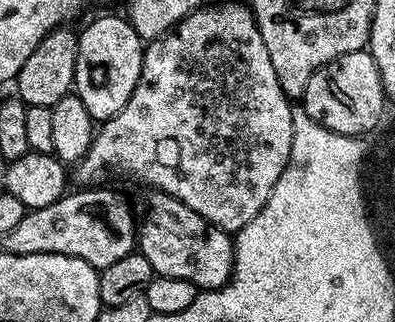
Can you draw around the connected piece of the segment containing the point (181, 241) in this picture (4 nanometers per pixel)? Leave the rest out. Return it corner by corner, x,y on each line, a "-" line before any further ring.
162,192
152,193
148,200
148,218
138,223
137,226
137,250
153,264
156,275
161,278
176,278
177,280
189,280
200,291
218,290
219,287
231,281
231,271
235,269
235,244
232,235
219,226
214,226
193,208
189,208
181,200
174,198
172,194

